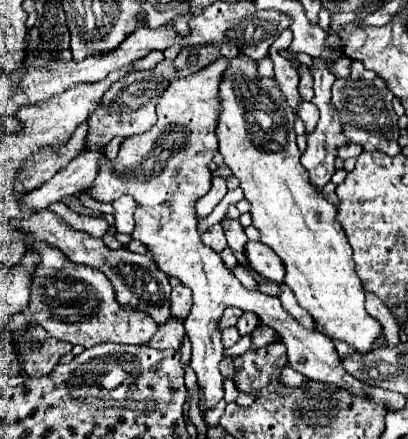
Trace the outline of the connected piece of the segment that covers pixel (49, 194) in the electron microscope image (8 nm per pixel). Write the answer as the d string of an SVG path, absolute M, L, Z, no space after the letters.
M84 150L38 190L22 194L22 206L26 206L26 210L48 210L50 204L60 202L68 194L78 196L82 190L90 188L90 182L94 182L98 174L98 160L102 154L104 150Z

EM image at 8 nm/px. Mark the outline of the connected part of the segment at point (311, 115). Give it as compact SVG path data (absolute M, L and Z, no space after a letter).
M300 102L300 104L298 104L296 114L298 114L300 120L304 120L304 124L306 124L306 134L310 134L310 132L314 130L316 112L318 112L318 110L316 110L316 106L314 106L312 102Z

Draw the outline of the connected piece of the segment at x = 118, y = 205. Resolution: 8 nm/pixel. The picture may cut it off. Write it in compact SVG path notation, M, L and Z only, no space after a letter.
M122 196L116 202L112 202L114 206L114 216L116 216L116 230L120 234L130 234L134 230L134 210L136 204L130 196Z

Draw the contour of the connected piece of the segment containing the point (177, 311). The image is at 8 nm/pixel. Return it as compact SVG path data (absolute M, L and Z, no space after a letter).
M178 284L174 290L172 290L172 316L178 318L178 320L186 320L186 314L190 314L190 306L192 306L192 294L186 286Z

